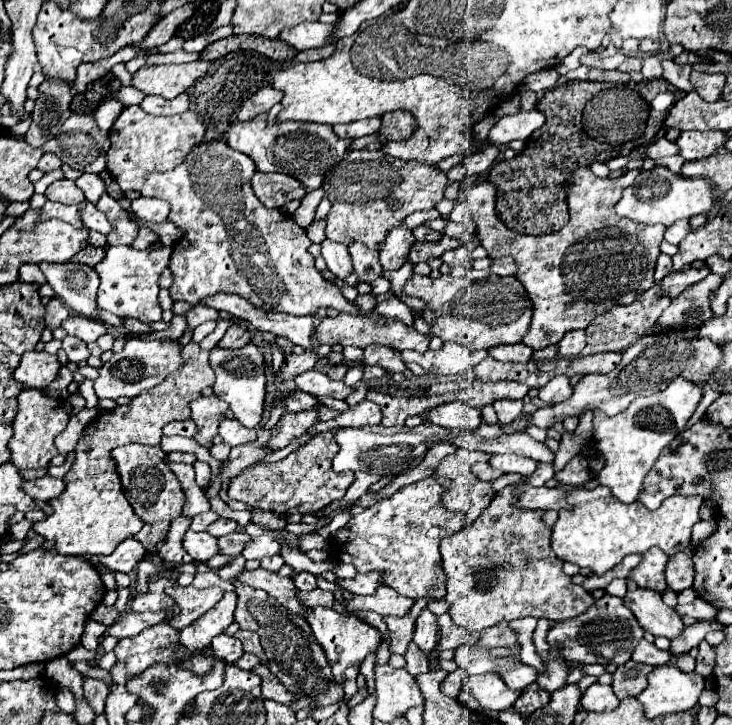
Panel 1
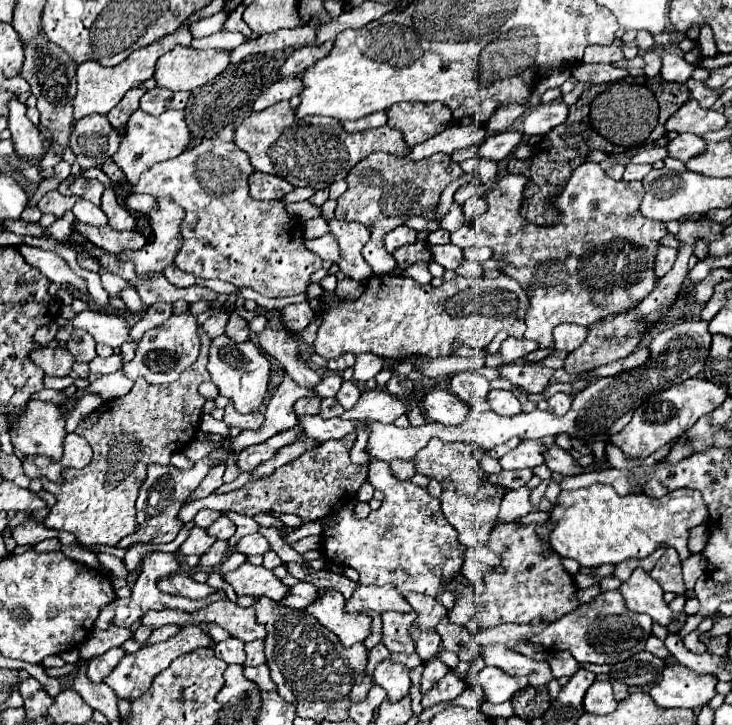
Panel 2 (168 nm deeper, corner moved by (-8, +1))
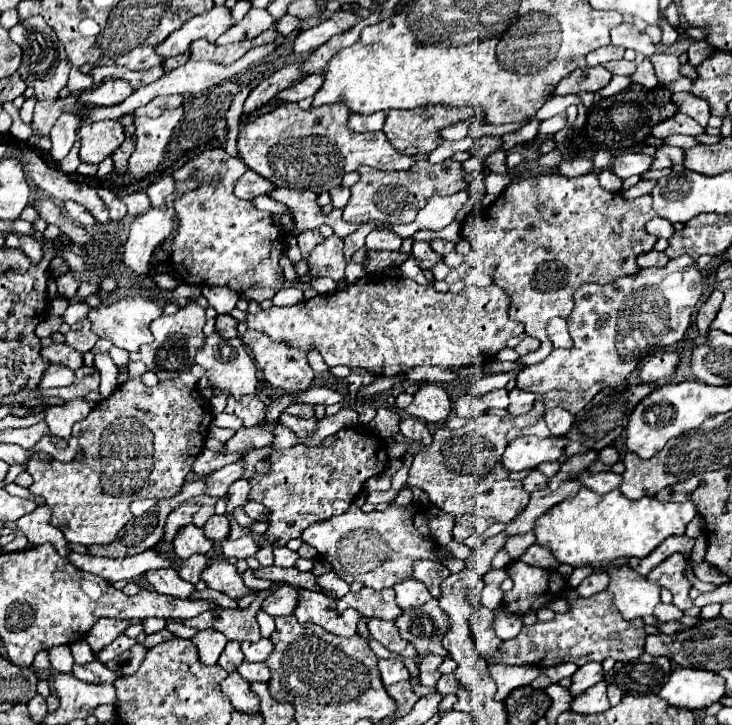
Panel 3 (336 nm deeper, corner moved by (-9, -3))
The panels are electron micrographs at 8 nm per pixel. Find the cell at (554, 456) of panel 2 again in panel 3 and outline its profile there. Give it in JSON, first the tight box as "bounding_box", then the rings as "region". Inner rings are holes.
{"bounding_box":[579,473,621,493],"region":[[[583,473],[579,477],[583,487],[589,487],[595,493],[607,493],[607,491],[615,491],[621,485],[621,475],[617,473]]]}

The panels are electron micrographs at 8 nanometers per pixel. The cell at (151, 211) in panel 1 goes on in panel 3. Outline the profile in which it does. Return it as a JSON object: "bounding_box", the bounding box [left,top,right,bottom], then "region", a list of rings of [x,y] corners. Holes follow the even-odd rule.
{"bounding_box":[125,191,151,217],"region":[[[137,191],[137,193],[131,193],[131,195],[125,195],[125,205],[129,207],[127,213],[131,217],[137,217],[137,215],[145,213],[147,209],[151,209],[151,201],[149,201],[145,191]]]}

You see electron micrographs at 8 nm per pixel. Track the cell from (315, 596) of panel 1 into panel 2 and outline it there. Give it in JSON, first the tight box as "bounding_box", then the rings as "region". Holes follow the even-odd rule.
{"bounding_box":[282,583,320,609],"region":[[[298,583],[282,599],[282,605],[292,607],[292,609],[306,609],[306,605],[310,605],[310,601],[316,601],[318,595],[320,595],[320,591],[316,591],[314,585],[310,585],[310,583]]]}

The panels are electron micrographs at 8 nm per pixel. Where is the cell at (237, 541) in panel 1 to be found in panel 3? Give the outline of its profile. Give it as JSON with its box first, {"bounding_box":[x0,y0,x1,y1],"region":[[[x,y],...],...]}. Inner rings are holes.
{"bounding_box":[179,555,209,585],"region":[[[195,555],[189,557],[187,561],[183,561],[183,565],[179,567],[179,577],[183,577],[183,581],[191,581],[193,585],[199,583],[199,575],[201,571],[207,567],[209,559],[205,555]]]}

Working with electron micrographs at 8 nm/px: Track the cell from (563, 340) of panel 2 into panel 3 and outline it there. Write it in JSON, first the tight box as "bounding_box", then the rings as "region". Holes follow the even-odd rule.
{"bounding_box":[547,319,573,349],"region":[[[551,319],[547,325],[547,337],[553,343],[553,347],[563,347],[569,349],[573,345],[569,331],[567,331],[567,323],[565,319]]]}

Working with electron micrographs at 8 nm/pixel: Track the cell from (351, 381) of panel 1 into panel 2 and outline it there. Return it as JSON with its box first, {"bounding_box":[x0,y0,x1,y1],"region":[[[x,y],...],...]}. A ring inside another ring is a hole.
{"bounding_box":[335,380,361,410],"region":[[[349,380],[342,383],[335,397],[345,410],[349,410],[356,404],[360,395],[361,392],[356,384],[352,380]]]}

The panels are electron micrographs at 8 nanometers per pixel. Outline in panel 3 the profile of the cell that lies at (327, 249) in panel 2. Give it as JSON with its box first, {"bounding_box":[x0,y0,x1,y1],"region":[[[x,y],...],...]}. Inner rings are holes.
{"bounding_box":[297,229,323,255],"region":[[[303,229],[301,233],[297,233],[297,243],[299,243],[303,255],[311,253],[311,249],[315,245],[319,245],[321,241],[323,241],[323,237],[319,235],[319,229]]]}

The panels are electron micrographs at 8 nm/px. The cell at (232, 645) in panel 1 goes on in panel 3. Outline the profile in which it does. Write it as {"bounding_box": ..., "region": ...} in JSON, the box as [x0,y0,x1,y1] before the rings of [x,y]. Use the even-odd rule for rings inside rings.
{"bounding_box":[217,641,243,673],"region":[[[229,641],[229,643],[225,645],[225,649],[223,649],[223,653],[221,653],[221,657],[219,657],[217,663],[219,663],[227,673],[233,673],[233,671],[239,667],[241,661],[243,661],[243,653],[241,653],[239,643],[237,643],[237,641]]]}

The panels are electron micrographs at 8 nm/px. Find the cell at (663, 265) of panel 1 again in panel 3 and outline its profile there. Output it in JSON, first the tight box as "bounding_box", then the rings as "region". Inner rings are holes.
{"bounding_box":[637,251,669,267],"region":[[[647,251],[637,257],[639,267],[663,267],[667,261],[669,261],[667,255],[659,253],[659,251]]]}

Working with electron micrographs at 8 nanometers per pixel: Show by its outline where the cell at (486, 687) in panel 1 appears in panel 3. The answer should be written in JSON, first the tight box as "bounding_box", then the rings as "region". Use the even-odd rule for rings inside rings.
{"bounding_box":[489,663,541,701],"region":[[[503,663],[489,665],[489,673],[497,683],[495,701],[503,701],[513,689],[529,685],[539,671],[541,669],[535,665],[503,665]]]}

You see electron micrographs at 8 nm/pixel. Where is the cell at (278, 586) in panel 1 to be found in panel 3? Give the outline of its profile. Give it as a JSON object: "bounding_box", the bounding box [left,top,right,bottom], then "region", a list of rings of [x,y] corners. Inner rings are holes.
{"bounding_box":[201,561,251,599],"region":[[[215,561],[215,563],[207,565],[201,573],[201,581],[205,581],[209,589],[221,591],[221,593],[229,595],[231,599],[241,599],[251,593],[245,587],[243,579],[239,577],[235,565],[227,563],[227,561]]]}

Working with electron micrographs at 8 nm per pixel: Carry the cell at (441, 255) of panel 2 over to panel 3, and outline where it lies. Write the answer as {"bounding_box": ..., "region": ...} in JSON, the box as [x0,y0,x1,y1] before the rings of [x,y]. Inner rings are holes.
{"bounding_box":[411,241,443,269],"region":[[[415,241],[415,243],[413,243],[411,253],[413,253],[415,261],[417,261],[423,269],[431,269],[437,261],[441,261],[441,259],[443,259],[441,255],[435,255],[435,253],[433,253],[433,249],[429,247],[429,243],[427,243],[427,241]]]}

